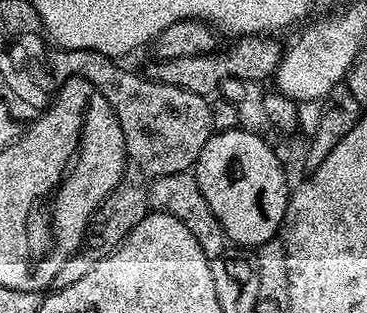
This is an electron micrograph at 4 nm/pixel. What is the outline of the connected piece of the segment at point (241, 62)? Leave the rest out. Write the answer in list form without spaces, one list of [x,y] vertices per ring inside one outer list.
[[[244,35],[233,40],[229,49],[186,55],[182,59],[156,59],[146,70],[149,81],[166,83],[170,87],[182,87],[182,91],[194,91],[194,95],[208,97],[223,81],[264,81],[273,76],[282,56],[282,45],[272,35]]]

